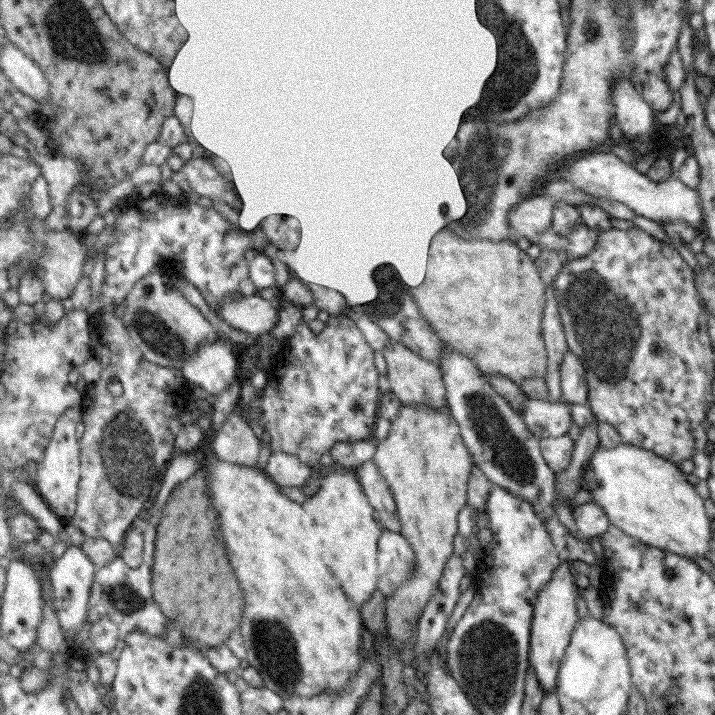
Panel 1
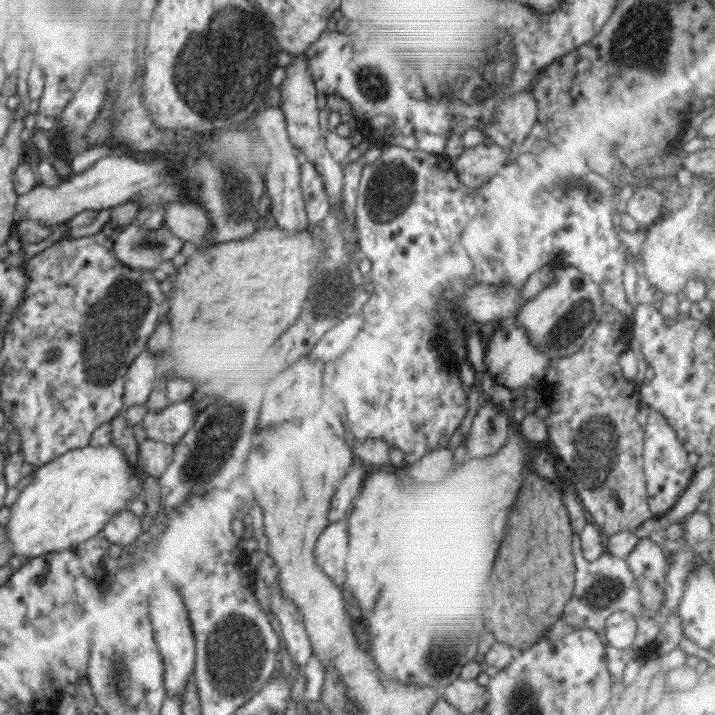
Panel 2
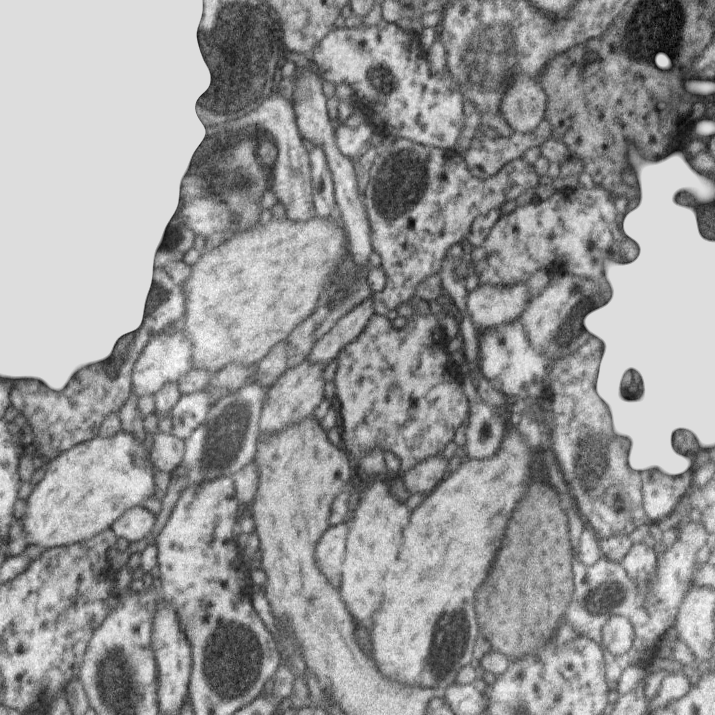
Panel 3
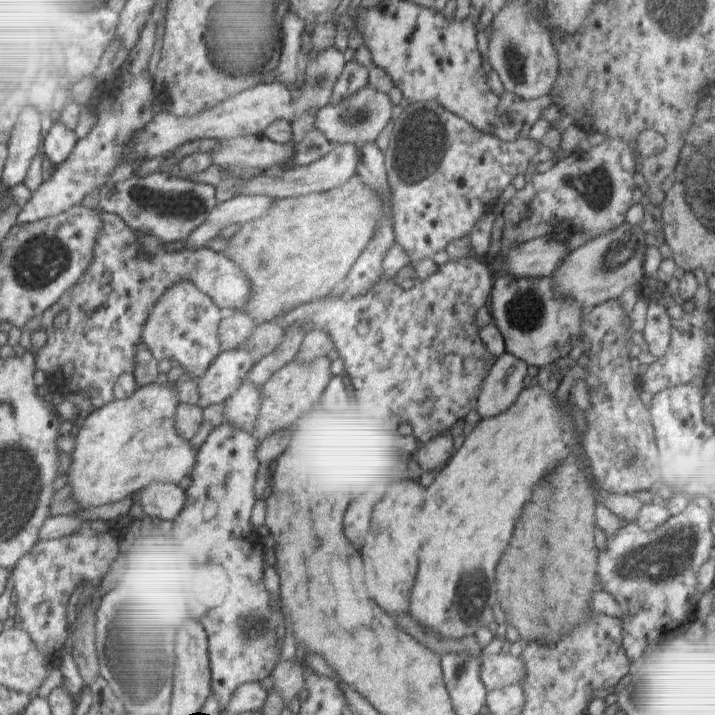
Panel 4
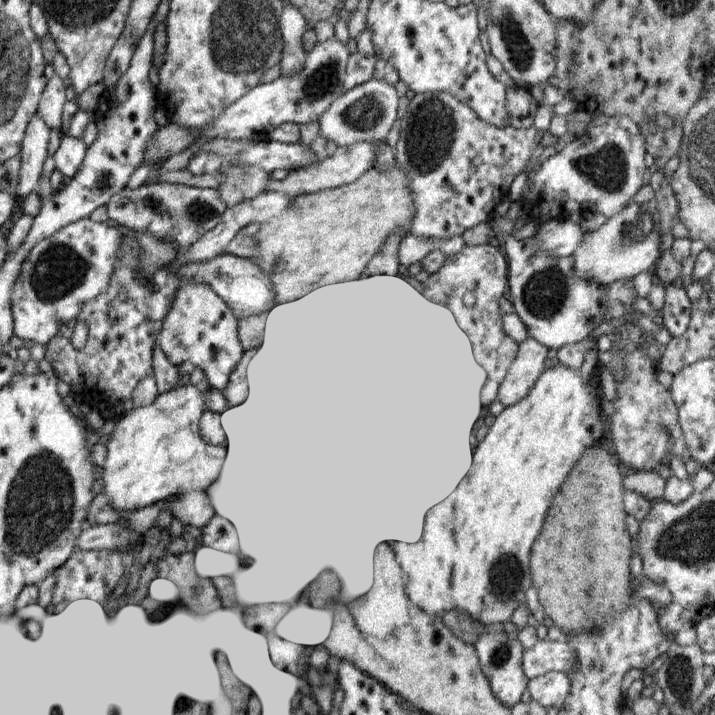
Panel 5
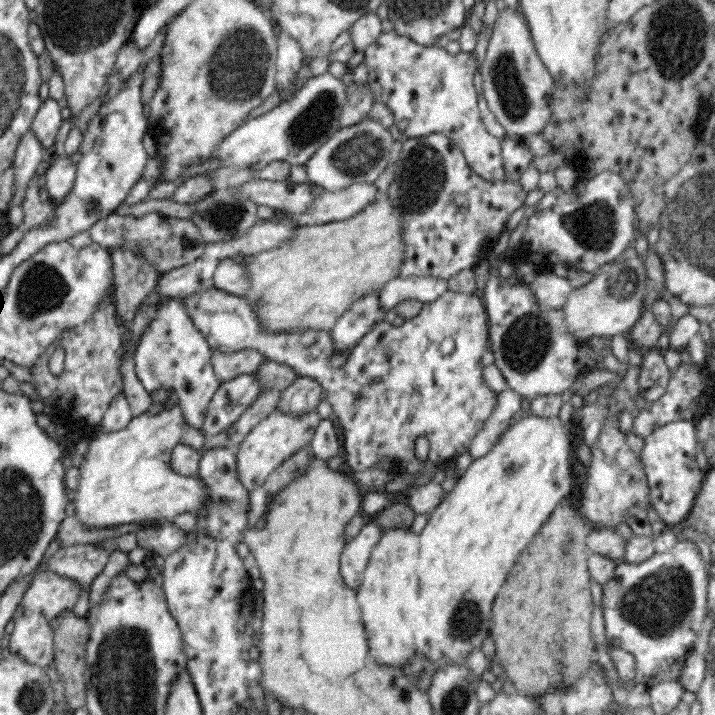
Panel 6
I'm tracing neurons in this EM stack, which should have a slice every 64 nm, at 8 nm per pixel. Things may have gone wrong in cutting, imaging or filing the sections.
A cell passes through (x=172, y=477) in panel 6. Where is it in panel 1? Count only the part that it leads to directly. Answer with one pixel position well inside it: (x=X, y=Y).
(x=647, y=498)

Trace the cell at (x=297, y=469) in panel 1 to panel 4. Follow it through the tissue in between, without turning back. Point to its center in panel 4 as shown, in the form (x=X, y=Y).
(x=434, y=455)

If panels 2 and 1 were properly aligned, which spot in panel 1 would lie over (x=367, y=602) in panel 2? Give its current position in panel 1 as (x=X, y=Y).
(x=353, y=608)

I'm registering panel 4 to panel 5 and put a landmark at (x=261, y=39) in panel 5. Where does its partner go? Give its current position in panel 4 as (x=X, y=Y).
(x=262, y=37)

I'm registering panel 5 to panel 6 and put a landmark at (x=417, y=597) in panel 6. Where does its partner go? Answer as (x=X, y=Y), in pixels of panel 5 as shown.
(x=459, y=549)

